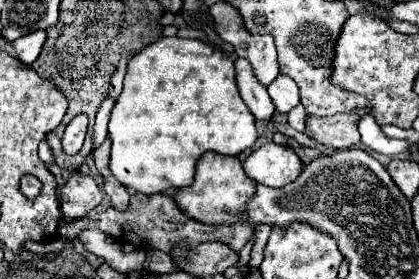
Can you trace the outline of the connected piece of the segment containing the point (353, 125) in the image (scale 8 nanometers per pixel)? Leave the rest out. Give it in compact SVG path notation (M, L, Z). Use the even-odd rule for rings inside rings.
M338 113L332 117L306 117L306 135L328 149L347 149L356 147L364 149L375 159L378 159L384 167L390 162L390 158L378 152L372 151L361 142L358 133L358 113Z

